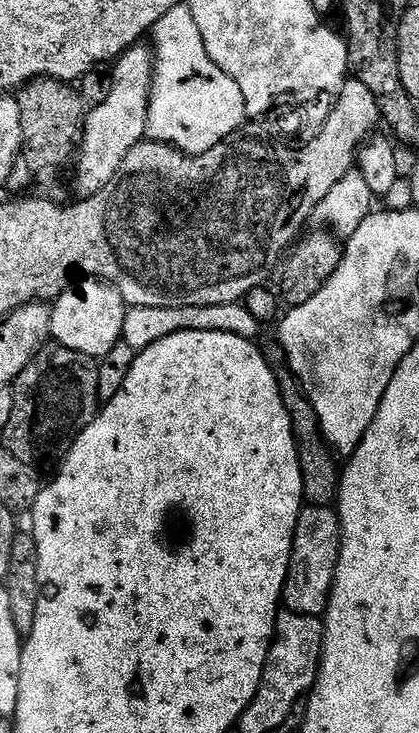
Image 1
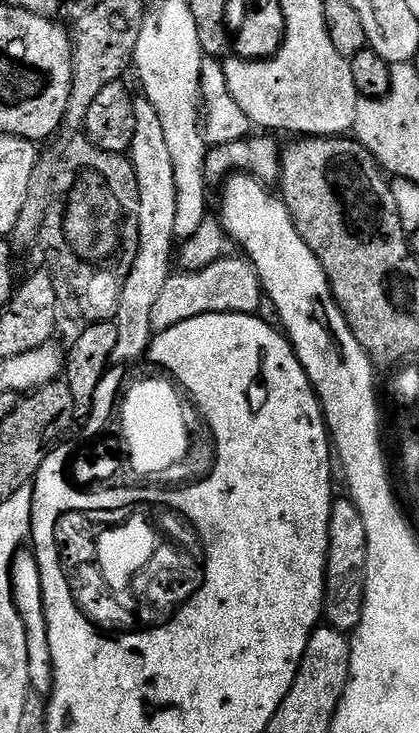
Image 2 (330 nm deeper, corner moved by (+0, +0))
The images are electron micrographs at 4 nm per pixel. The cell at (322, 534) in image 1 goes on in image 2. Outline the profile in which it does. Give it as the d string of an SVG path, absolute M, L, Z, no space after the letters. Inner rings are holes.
M351 498L333 499L330 510L330 534L328 535L328 565L324 579L324 614L327 627L337 628L339 632L351 634L355 632L358 622L362 622L364 609L364 575L368 565L368 543L366 542L366 526L362 526L362 514Z

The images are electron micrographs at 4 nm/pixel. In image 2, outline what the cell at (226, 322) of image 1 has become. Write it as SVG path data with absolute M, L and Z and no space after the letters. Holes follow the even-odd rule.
M228 254L213 264L198 269L197 272L180 270L169 276L166 286L162 286L161 292L158 293L150 313L153 333L165 332L190 318L206 314L255 314L258 302L265 296L263 288L260 287L260 276L256 273L256 267L252 265L251 260L237 256Z

